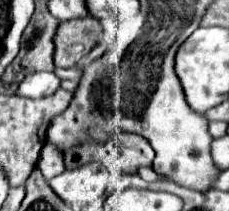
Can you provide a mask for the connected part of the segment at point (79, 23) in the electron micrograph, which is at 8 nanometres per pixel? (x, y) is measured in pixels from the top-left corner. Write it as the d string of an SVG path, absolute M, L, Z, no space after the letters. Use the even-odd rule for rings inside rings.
M88 16L82 20L68 20L62 22L58 26L58 34L56 34L56 54L54 54L54 64L58 68L72 68L78 64L80 56L70 56L68 48L74 44L82 44L84 46L84 54L88 54L96 44L98 44L98 36L102 34L102 26L96 18Z

